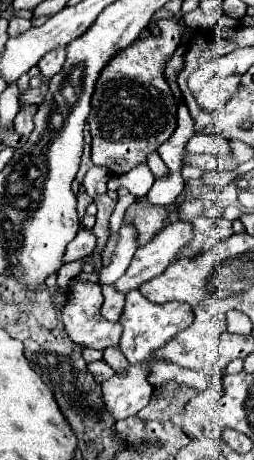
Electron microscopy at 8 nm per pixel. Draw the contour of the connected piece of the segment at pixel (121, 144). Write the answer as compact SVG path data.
M161 19L161 35L135 41L123 53L107 63L107 69L99 75L89 113L89 131L93 137L91 159L93 165L107 167L111 175L123 175L133 167L147 161L149 153L155 153L177 127L177 103L165 81L165 65L173 51L179 47L185 23L175 19Z

